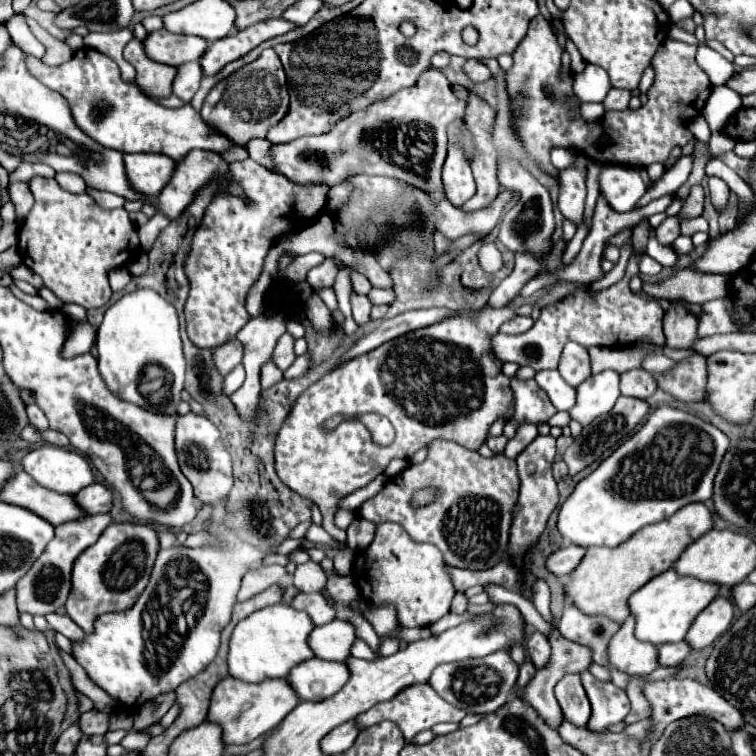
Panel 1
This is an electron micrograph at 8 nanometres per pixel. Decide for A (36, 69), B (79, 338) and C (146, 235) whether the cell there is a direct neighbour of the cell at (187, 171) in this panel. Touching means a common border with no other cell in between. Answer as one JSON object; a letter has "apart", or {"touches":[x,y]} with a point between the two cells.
{"A":{"touches":[199,148]},"B":"apart","C":{"touches":[164,214]}}

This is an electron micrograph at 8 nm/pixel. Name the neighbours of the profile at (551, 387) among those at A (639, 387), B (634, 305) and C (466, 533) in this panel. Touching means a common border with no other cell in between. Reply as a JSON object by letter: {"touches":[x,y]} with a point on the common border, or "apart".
{"A":"apart","B":{"touches":[546,369]},"C":"apart"}

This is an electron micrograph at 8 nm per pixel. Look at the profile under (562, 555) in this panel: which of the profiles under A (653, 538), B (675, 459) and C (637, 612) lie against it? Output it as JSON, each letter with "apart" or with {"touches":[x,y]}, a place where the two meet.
{"A":{"touches":[578,564]},"B":{"touches":[575,544]},"C":"apart"}

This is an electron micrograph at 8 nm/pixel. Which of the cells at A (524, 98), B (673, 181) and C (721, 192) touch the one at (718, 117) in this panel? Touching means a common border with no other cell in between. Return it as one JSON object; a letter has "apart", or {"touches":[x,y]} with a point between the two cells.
{"A":{"touches":[706,100]},"B":"apart","C":"apart"}

